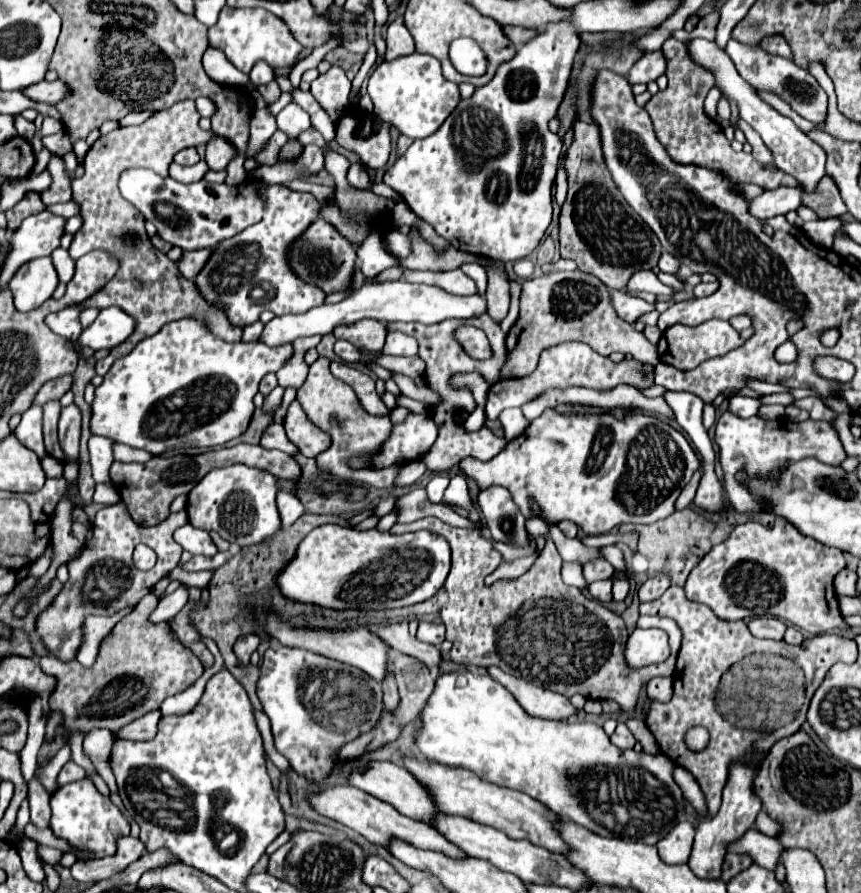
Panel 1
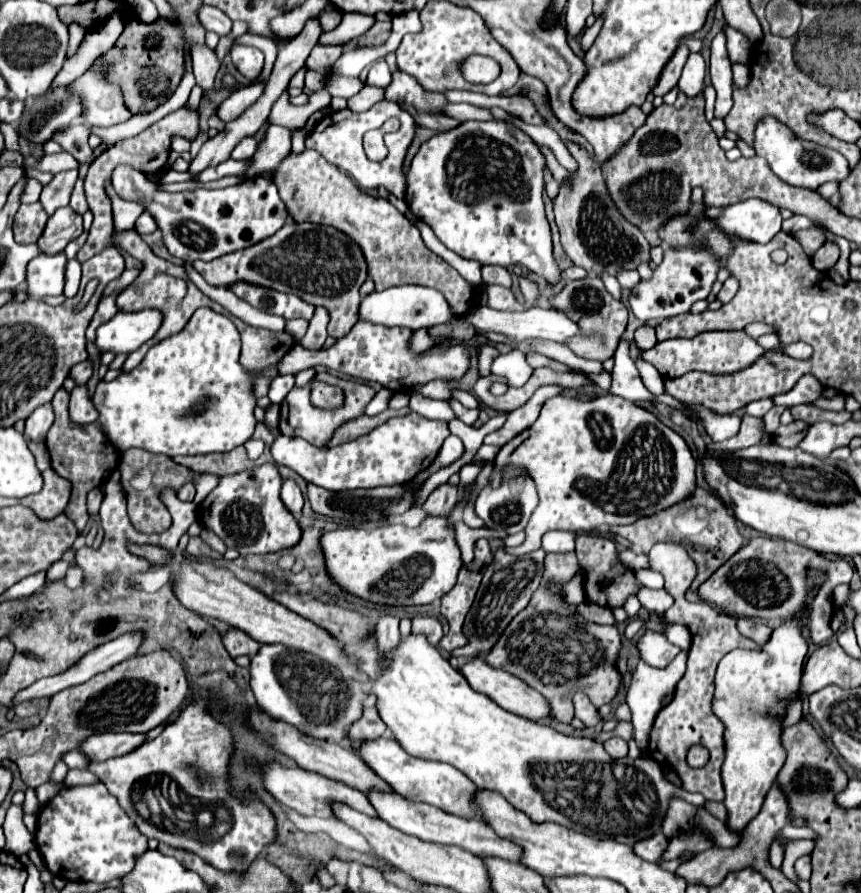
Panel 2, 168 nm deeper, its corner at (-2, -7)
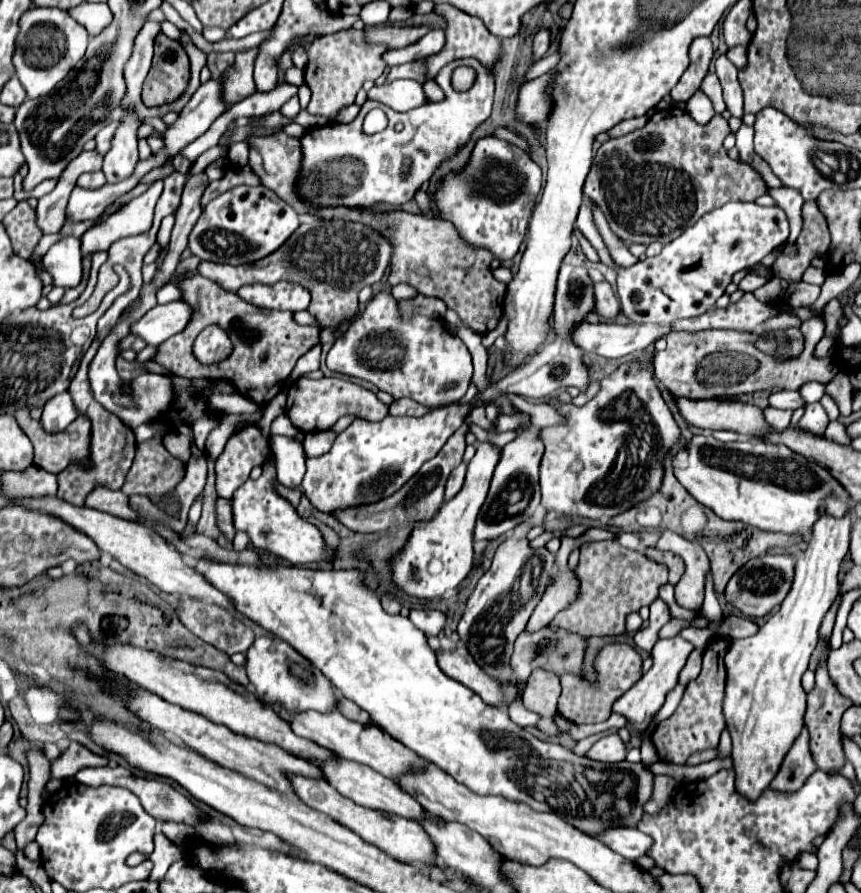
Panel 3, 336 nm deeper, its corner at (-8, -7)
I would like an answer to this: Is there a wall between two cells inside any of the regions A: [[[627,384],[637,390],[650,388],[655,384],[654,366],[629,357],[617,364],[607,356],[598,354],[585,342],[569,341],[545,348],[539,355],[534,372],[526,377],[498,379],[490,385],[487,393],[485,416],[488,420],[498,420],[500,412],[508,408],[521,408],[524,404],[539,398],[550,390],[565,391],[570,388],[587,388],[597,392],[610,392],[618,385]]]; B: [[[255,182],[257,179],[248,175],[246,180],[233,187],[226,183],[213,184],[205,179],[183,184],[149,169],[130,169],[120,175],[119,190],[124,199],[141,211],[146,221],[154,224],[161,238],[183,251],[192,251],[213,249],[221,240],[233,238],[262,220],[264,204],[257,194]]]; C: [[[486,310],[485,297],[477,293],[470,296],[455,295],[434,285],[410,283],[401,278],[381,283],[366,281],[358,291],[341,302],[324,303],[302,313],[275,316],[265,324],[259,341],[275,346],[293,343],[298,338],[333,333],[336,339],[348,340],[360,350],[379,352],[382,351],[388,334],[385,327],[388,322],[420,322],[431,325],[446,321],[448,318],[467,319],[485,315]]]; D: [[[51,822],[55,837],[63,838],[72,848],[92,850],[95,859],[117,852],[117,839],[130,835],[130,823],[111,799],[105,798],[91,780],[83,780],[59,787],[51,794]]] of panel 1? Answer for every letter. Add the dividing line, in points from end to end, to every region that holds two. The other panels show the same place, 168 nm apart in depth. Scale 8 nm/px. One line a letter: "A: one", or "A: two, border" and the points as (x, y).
A: one
B: one
C: two, border (384, 325), (377, 319), (367, 318), (339, 325), (333, 332)
D: one

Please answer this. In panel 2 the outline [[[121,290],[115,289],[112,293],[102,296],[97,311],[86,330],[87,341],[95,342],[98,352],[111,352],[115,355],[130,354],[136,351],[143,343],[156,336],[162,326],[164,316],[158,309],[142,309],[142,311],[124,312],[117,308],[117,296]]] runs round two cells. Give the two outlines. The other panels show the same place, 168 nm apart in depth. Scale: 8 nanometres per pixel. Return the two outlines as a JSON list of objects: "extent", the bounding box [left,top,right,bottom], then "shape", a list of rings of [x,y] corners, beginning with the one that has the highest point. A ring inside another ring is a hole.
[{"extent":[87,289,121,342],"shape":[[[115,289],[109,295],[102,296],[97,311],[95,311],[93,319],[91,319],[89,327],[87,327],[87,341],[95,342],[97,329],[99,329],[103,323],[110,321],[110,319],[119,312],[116,300],[120,292],[121,290]]]},{"extent":[95,309,164,356],"shape":[[[158,309],[119,311],[110,321],[97,329],[95,337],[97,351],[111,352],[117,356],[130,354],[156,336],[163,319],[164,316]]]}]

